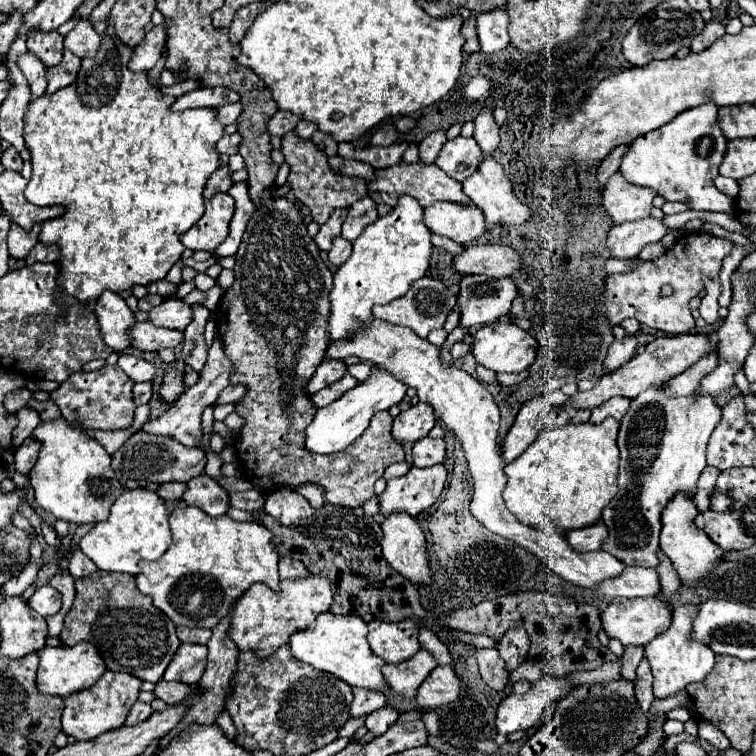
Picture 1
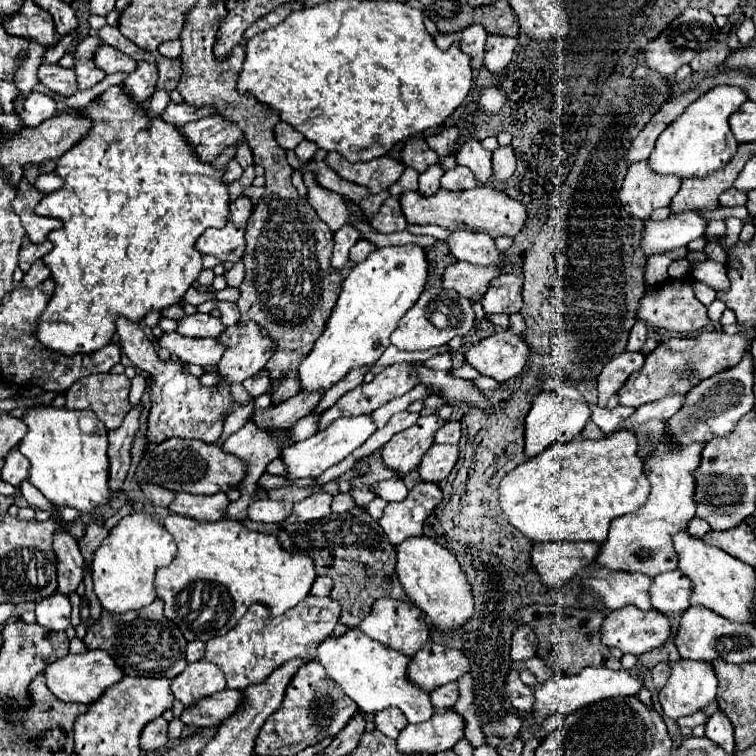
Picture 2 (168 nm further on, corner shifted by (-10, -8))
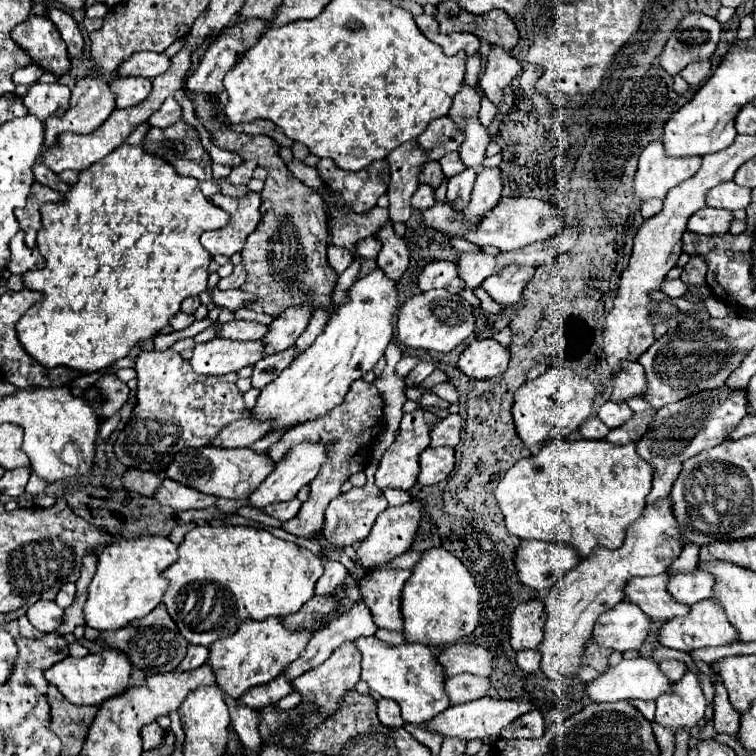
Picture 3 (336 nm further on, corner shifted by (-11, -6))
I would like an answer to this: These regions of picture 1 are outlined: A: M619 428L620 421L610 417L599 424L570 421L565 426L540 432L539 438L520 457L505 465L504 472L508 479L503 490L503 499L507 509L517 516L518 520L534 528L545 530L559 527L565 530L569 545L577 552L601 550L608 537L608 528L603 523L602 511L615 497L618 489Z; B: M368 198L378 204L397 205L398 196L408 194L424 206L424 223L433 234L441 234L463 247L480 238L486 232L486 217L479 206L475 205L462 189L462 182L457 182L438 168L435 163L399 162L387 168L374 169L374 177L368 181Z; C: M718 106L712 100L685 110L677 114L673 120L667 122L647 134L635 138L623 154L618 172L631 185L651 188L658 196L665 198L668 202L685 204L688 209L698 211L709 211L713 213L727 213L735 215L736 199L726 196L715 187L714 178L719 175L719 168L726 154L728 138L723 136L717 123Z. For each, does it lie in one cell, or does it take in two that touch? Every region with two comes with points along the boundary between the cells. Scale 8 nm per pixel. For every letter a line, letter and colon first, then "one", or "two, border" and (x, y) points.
A: two, border (601, 519), (599, 518), (593, 523), (566, 531)
B: two, border (471, 200), (469, 203), (437, 200), (424, 207)
C: one

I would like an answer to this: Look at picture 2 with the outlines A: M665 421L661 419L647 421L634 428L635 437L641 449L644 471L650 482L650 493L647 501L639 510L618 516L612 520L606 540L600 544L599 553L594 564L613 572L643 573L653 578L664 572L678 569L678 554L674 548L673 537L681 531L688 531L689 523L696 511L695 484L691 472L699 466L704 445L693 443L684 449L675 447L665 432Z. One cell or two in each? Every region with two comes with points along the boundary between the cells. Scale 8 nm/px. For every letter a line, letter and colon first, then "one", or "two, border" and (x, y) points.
A: one

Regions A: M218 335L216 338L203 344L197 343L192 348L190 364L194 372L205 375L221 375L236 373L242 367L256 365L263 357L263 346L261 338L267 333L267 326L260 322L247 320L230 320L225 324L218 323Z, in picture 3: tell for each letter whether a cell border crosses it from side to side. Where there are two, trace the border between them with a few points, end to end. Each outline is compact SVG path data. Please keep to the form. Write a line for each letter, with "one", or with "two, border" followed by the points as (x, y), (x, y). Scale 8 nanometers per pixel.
A: two, border (217, 337), (238, 340), (260, 340)

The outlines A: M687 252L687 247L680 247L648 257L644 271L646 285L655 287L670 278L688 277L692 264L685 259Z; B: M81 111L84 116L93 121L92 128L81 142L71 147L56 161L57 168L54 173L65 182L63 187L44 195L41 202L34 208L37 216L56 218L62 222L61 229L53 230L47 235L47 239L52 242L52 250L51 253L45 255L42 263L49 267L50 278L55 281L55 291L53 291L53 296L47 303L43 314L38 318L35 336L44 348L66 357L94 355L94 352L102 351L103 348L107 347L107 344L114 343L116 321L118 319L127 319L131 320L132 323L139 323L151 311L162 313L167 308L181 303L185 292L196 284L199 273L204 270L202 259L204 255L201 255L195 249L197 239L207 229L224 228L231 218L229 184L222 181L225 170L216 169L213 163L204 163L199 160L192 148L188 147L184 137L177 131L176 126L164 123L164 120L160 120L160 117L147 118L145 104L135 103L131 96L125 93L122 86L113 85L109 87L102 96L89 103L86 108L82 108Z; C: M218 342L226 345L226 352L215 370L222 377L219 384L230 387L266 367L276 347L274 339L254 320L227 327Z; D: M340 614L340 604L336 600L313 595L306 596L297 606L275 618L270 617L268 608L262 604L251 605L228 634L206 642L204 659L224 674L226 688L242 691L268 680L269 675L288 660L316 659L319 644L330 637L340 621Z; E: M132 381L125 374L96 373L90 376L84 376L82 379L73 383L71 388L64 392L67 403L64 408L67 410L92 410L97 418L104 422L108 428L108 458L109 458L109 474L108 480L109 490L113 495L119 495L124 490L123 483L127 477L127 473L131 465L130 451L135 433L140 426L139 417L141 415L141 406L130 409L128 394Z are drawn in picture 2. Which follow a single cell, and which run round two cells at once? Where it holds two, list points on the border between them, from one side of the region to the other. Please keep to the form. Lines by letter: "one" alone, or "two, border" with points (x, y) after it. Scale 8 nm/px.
A: two, border (684, 259), (675, 259), (667, 267), (667, 274), (670, 277)
B: one
C: one
D: one
E: two, border (130, 409), (122, 419), (119, 427), (108, 430)

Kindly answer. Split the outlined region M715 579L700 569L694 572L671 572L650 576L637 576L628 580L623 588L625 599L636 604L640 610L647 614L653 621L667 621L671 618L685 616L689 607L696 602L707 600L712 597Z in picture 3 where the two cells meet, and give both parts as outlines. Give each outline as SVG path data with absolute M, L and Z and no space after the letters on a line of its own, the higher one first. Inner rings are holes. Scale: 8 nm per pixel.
M700 569L694 572L671 572L667 592L670 597L688 607L696 605L696 602L712 597L715 579Z
M669 573L631 578L623 588L625 599L640 607L653 621L685 616L689 607L670 597L668 582Z

